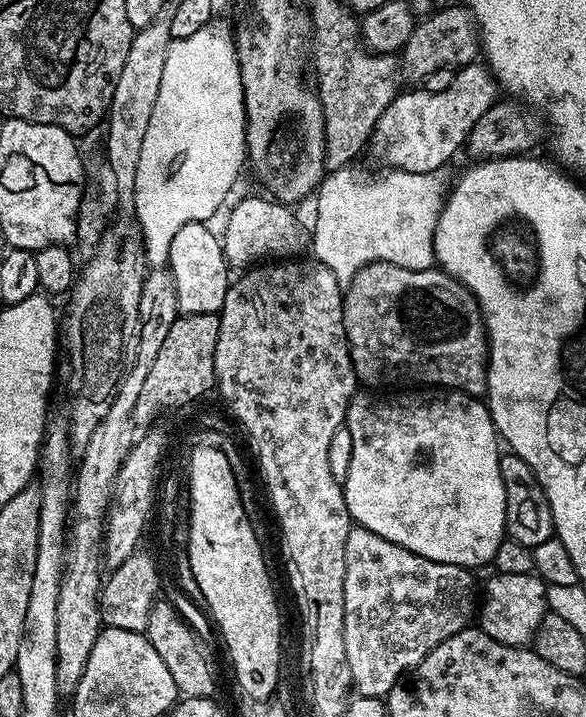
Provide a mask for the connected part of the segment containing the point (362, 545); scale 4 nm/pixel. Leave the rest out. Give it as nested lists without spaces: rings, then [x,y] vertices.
[[[353,526],[348,532],[346,538],[346,580],[348,582],[348,601],[344,603],[344,637],[346,638],[346,662],[350,666],[350,674],[352,675],[352,687],[359,695],[362,696],[378,696],[387,697],[388,691],[402,679],[402,677],[411,672],[413,668],[418,667],[422,662],[422,658],[426,658],[426,654],[430,654],[430,650],[434,650],[434,646],[438,646],[446,638],[450,638],[454,634],[458,634],[463,628],[469,627],[471,618],[478,608],[478,592],[472,589],[473,573],[467,568],[459,568],[453,564],[439,564],[430,558],[422,558],[418,554],[414,554],[410,550],[406,550],[402,546],[398,546],[394,542],[390,542],[386,538],[382,538],[378,534],[374,534],[370,530]]]

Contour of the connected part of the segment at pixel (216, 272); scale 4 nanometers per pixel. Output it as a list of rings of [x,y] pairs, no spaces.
[[[190,222],[174,234],[174,242],[170,242],[170,254],[168,255],[167,269],[174,278],[174,290],[178,298],[180,312],[184,314],[210,314],[219,313],[221,306],[226,302],[226,290],[230,283],[230,265],[224,256],[224,245],[221,237],[216,236],[208,229],[207,223],[199,224]]]

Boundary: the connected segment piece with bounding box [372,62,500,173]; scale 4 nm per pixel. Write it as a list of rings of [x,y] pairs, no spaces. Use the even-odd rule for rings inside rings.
[[[483,63],[465,64],[456,72],[447,90],[426,91],[417,88],[397,93],[378,120],[373,132],[372,148],[385,152],[386,164],[391,169],[400,168],[412,173],[436,170],[447,165],[450,158],[463,149],[475,122],[496,103],[499,94],[496,78]]]

